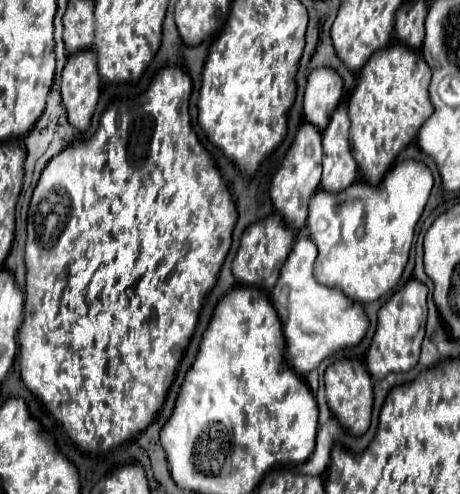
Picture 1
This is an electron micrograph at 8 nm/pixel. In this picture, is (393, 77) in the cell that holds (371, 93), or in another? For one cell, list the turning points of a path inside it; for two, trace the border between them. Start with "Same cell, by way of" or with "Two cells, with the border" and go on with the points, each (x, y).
Same cell, by way of (383, 87)

